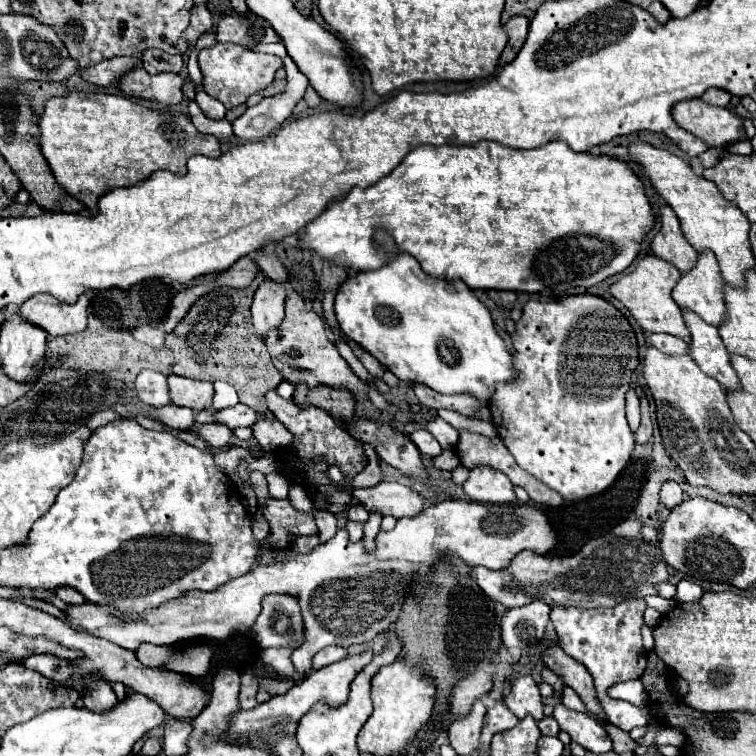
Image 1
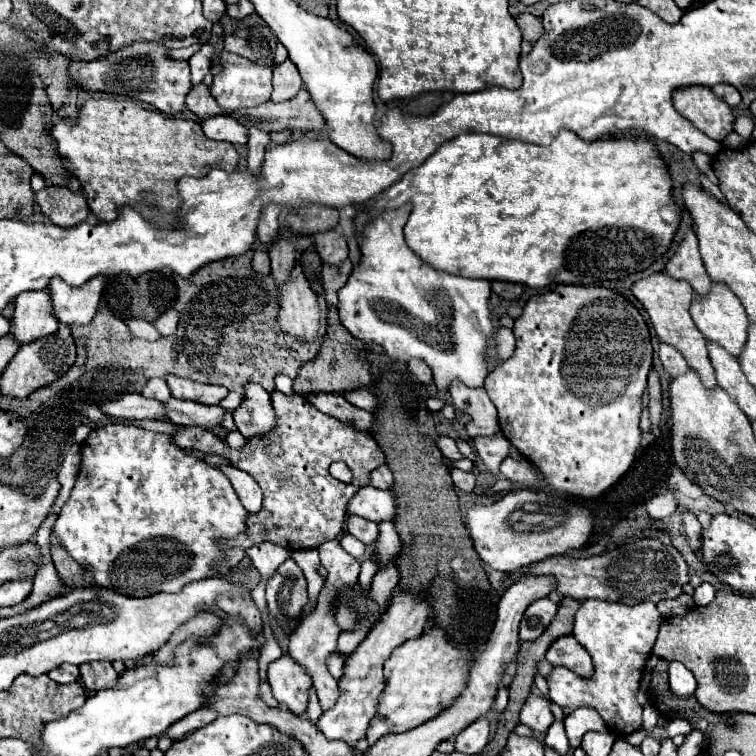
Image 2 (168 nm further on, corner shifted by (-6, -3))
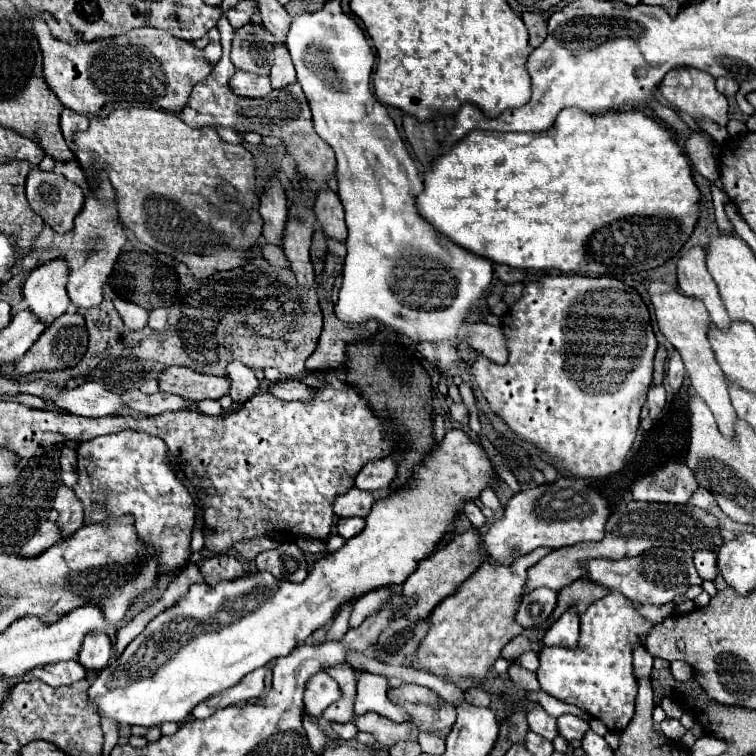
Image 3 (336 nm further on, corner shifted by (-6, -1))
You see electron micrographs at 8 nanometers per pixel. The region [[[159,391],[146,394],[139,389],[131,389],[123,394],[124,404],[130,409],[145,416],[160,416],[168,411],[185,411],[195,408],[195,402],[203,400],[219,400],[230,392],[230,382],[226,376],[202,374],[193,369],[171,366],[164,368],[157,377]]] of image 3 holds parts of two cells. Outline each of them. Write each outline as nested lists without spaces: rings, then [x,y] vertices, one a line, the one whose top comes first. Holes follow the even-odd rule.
[[[180,366],[164,368],[157,381],[159,391],[175,393],[194,402],[219,400],[230,392],[230,382],[226,376],[202,374]]]
[[[131,389],[123,394],[123,400],[130,409],[145,416],[160,416],[168,411],[195,408],[194,401],[165,391],[146,394],[139,389]]]

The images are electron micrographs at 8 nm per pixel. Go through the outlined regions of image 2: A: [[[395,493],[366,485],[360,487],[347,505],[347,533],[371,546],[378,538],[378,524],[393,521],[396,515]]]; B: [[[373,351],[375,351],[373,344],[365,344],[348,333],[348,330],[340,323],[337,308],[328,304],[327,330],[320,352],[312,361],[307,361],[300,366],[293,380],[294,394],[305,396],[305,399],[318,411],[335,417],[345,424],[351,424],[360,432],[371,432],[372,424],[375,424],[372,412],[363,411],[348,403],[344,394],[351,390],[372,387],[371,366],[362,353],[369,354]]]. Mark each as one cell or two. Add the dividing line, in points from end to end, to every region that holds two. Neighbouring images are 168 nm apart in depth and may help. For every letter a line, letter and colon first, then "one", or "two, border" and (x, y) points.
A: two, border (348, 515), (354, 514), (377, 524)
B: two, border (343, 395), (336, 392), (318, 391), (309, 392), (305, 396)

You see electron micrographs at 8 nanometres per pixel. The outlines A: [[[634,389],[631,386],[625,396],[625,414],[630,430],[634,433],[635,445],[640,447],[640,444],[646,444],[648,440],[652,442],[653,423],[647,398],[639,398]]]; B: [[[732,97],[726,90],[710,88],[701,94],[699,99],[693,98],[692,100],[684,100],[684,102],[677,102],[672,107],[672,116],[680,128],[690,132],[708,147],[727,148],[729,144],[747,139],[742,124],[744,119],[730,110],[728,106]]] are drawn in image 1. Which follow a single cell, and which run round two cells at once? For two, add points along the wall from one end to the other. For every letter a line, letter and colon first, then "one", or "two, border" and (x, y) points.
A: two, border (640, 398), (638, 400), (640, 404), (640, 421), (634, 433)
B: two, border (699, 99), (713, 105), (728, 107)

